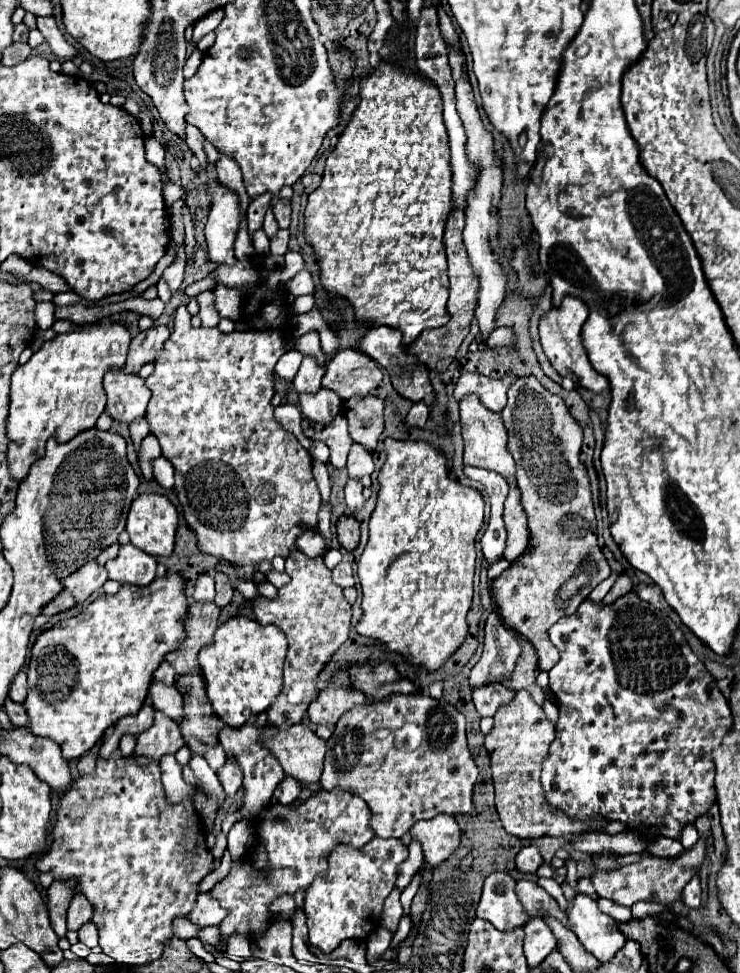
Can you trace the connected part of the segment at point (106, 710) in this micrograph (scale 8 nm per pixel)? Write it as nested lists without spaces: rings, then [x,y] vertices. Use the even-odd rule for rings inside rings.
[[[171,573],[171,575],[165,575],[165,577],[157,577],[151,585],[147,587],[137,587],[137,585],[121,585],[121,589],[115,593],[115,595],[101,595],[97,597],[93,603],[89,603],[77,617],[71,617],[71,619],[65,619],[57,625],[53,625],[51,629],[47,631],[41,631],[33,649],[31,649],[31,661],[29,661],[29,671],[27,671],[27,687],[29,687],[29,695],[25,699],[25,709],[27,709],[27,715],[29,715],[29,727],[35,735],[41,735],[41,737],[49,737],[53,739],[61,751],[63,751],[63,757],[65,759],[75,759],[75,757],[81,757],[83,753],[87,753],[103,735],[103,731],[111,725],[115,725],[121,717],[125,715],[135,715],[145,697],[147,697],[147,689],[149,689],[149,683],[151,683],[151,677],[153,677],[153,671],[159,667],[159,663],[163,661],[163,657],[177,649],[181,643],[183,643],[183,637],[187,635],[185,629],[183,629],[183,617],[187,617],[187,597],[185,597],[185,579],[181,573]]]

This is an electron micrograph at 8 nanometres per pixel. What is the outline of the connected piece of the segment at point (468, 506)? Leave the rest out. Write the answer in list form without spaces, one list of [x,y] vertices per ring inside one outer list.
[[[385,439],[385,465],[379,473],[379,495],[369,519],[369,543],[359,559],[363,619],[357,633],[381,641],[387,651],[407,655],[411,663],[439,669],[467,635],[467,611],[473,597],[475,537],[483,525],[483,497],[449,477],[443,451],[429,441]]]

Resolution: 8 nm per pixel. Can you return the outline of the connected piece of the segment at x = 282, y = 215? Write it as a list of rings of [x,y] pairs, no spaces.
[[[279,199],[279,203],[273,207],[273,213],[275,213],[275,219],[279,223],[279,228],[287,229],[291,224],[291,203],[289,201],[283,201]]]

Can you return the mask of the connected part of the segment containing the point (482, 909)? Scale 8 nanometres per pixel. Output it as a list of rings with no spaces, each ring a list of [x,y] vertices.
[[[491,873],[485,879],[477,905],[477,917],[491,921],[499,931],[511,931],[529,921],[515,895],[515,879],[509,873]]]

